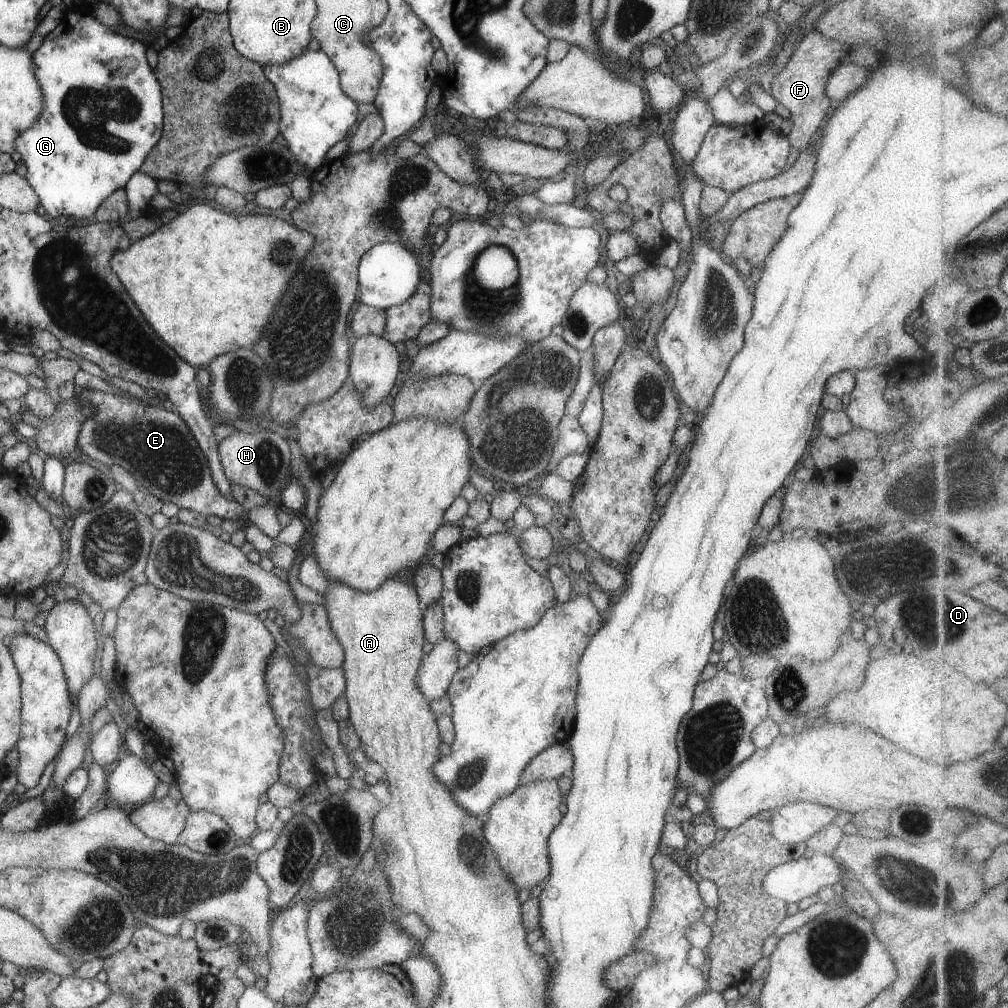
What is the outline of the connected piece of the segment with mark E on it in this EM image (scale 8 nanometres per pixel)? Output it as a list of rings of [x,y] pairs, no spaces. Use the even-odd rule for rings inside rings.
[[[79,386],[74,394],[80,398],[80,402],[95,409],[84,420],[78,433],[77,447],[89,458],[107,467],[121,466],[163,503],[172,502],[180,509],[193,510],[205,517],[215,514],[223,520],[243,518],[244,526],[250,522],[248,516],[244,515],[244,506],[219,492],[207,456],[172,406],[153,407],[129,393],[113,394]]]

